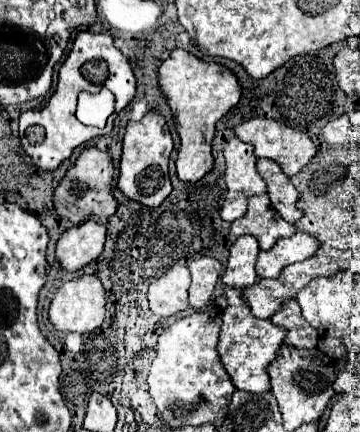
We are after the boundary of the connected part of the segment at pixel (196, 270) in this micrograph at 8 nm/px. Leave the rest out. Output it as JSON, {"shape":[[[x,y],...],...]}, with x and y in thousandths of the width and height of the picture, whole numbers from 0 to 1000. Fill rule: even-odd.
{"shape":[[[564,593],[525,611],[531,625],[531,662],[525,662],[525,704],[542,718],[558,718],[581,704],[597,657],[614,639],[614,606],[597,597]]]}

